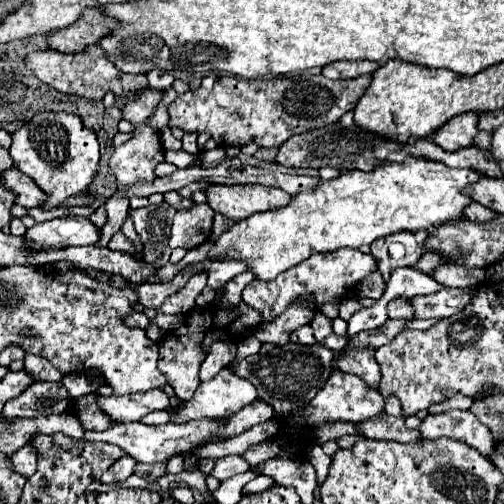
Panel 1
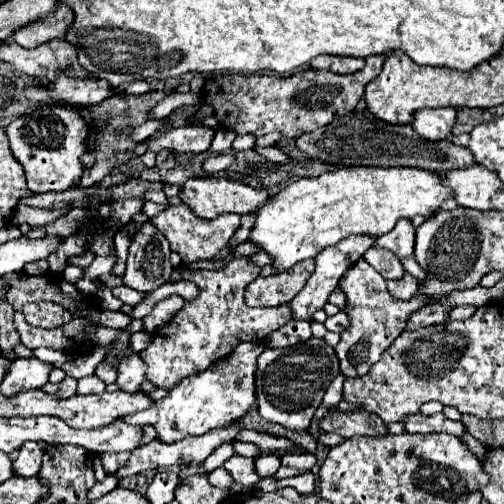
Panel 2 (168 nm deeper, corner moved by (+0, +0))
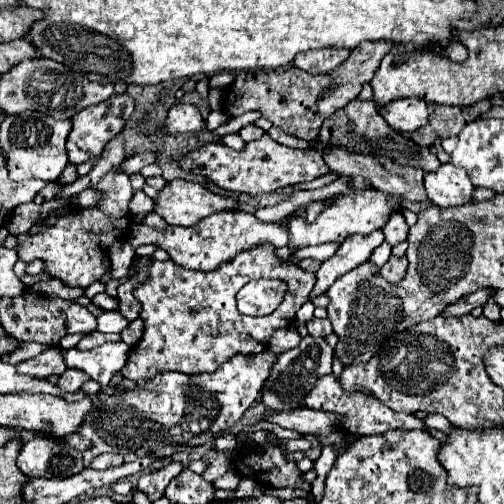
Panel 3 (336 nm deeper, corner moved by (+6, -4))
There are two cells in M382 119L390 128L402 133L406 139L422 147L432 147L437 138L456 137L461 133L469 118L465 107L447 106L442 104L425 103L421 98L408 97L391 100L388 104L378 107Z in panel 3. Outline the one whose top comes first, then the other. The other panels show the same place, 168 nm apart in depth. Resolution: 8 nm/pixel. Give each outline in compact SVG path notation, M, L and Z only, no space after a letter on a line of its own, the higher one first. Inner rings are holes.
M415 97L391 100L378 107L378 112L390 128L402 134L421 128L426 124L429 114L428 103Z
M428 103L428 120L425 125L404 137L422 147L432 147L437 138L456 137L461 133L469 118L465 107Z

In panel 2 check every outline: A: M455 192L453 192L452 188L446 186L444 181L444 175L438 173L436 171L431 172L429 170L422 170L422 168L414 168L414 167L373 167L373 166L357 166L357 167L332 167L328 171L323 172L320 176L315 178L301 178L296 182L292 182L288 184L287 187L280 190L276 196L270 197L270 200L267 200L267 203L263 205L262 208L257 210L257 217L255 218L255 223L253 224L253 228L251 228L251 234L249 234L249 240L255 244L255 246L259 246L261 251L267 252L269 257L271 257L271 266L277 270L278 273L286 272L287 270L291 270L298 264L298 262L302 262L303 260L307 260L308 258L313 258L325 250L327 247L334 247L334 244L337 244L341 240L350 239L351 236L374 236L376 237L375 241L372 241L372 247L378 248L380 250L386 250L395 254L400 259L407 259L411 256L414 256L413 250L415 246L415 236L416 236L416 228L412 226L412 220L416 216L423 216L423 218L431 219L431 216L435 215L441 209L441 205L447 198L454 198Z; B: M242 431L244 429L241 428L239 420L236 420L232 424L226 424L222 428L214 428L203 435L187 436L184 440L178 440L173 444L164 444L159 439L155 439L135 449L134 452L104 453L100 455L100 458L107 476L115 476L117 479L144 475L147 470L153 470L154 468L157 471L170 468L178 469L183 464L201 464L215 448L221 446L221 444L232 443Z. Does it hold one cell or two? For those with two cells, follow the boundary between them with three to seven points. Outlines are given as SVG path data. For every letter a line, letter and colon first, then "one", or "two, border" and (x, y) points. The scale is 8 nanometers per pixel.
A: two, border (411, 220), (402, 218), (389, 231), (376, 237)
B: two, border (130, 452), (126, 462), (114, 475)

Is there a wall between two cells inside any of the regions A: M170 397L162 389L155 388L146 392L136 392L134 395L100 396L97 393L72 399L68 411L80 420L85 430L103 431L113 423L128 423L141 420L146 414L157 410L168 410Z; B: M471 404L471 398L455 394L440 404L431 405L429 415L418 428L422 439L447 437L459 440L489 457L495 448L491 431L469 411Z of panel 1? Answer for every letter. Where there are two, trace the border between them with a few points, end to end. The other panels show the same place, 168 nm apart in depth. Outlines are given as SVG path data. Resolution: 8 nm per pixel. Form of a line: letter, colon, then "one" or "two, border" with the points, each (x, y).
A: two, border (98, 395), (95, 400), (96, 406), (113, 422)
B: two, border (468, 409), (447, 409), (429, 414)

